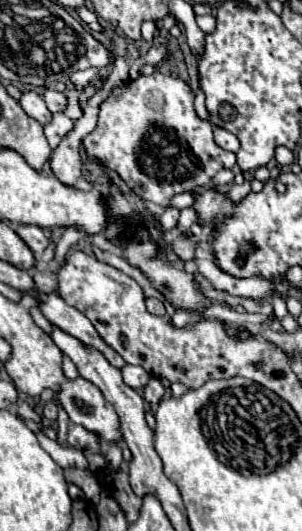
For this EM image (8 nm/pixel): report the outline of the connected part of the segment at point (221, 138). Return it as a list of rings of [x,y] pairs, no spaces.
[[[214,127],[214,141],[216,141],[222,149],[232,151],[232,153],[236,153],[236,151],[240,149],[240,141],[238,141],[230,131],[226,131],[226,129],[222,129],[222,127]]]

